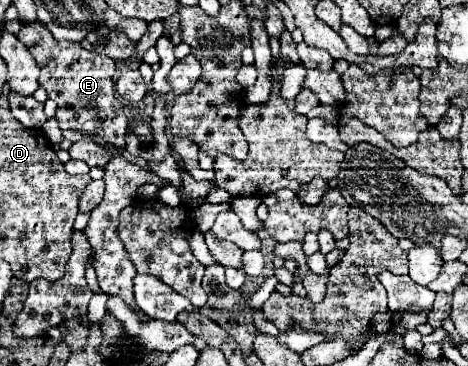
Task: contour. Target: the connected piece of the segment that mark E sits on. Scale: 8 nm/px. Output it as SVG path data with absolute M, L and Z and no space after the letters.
M42 22L24 24L18 38L22 44L28 46L30 54L36 58L40 66L40 78L38 78L40 86L44 86L48 98L52 98L58 104L56 118L60 122L60 128L90 132L96 134L98 140L104 144L114 144L118 150L126 148L124 134L128 128L128 118L126 114L118 112L122 102L114 98L116 62L102 54L90 52L76 42L56 40L50 34L50 30L42 26Z

